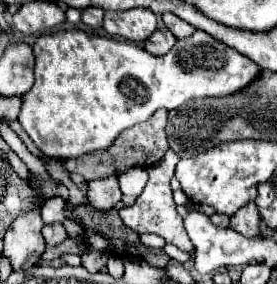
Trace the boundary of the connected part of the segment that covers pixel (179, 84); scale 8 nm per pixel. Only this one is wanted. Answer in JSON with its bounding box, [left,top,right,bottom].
[18,30,260,160]

